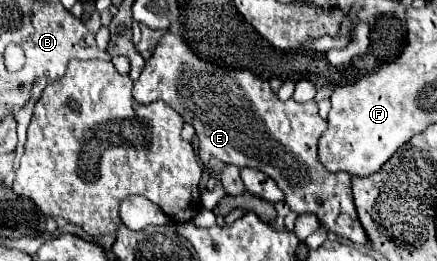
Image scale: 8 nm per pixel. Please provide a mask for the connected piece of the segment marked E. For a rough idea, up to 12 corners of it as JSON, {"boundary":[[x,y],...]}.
{"boundary":[[158,41],[134,99],[196,129],[196,153],[258,169],[296,215],[368,243],[350,175],[318,159],[316,101]]}

